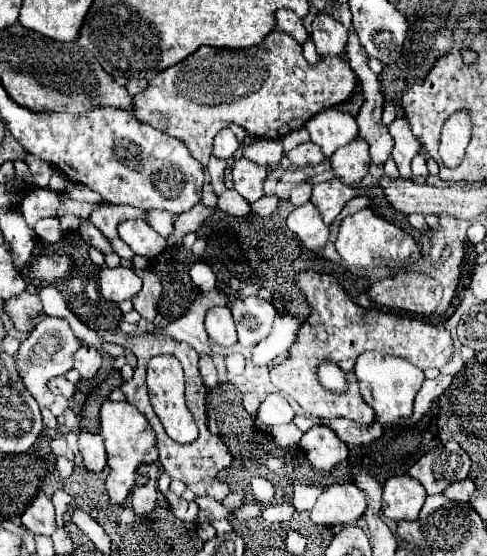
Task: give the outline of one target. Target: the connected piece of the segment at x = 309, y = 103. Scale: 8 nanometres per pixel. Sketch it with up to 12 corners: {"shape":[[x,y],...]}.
{"shape":[[274,29],[200,47],[128,111],[206,167],[230,121],[278,139],[346,101],[346,59],[310,65]]}

